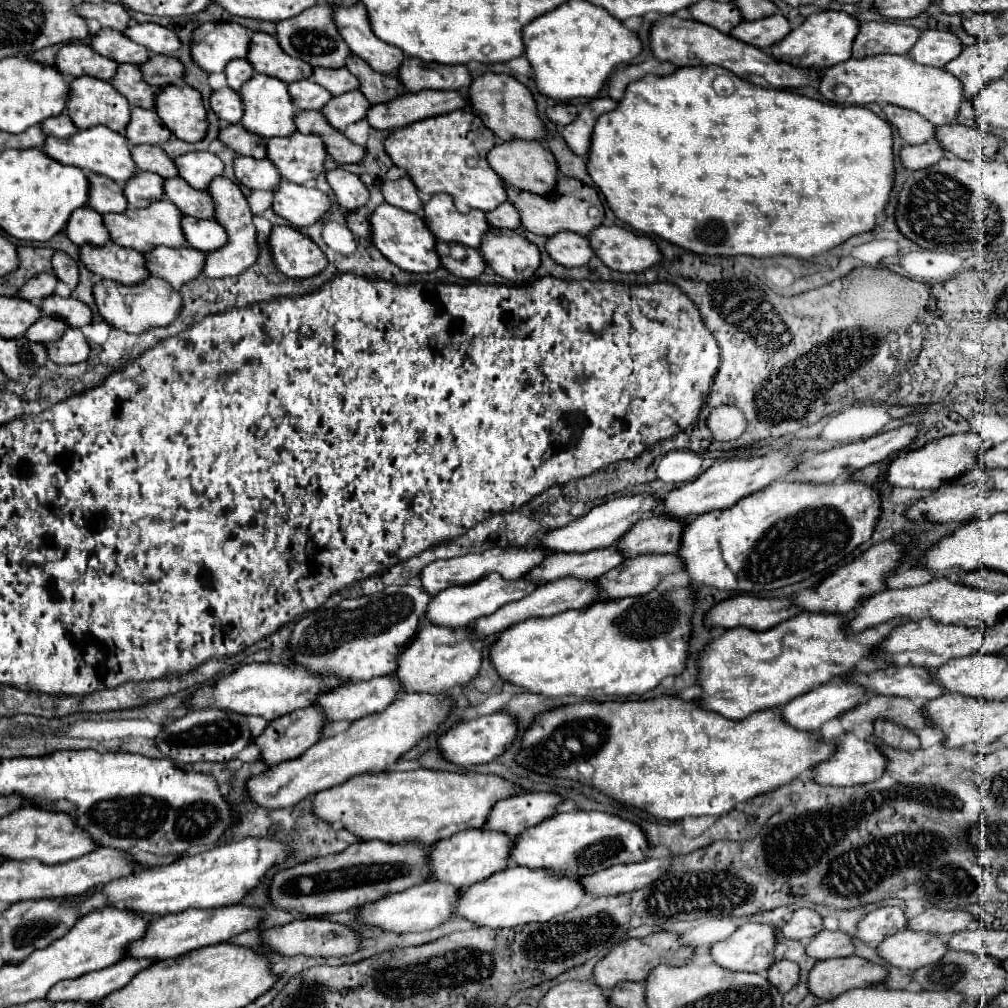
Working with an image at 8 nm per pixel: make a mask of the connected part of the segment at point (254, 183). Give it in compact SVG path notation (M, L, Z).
M237 156L235 158L235 176L237 180L255 190L275 190L281 182L279 178L279 170L275 170L275 166L271 166L271 162L263 160L255 160L255 158L247 158L247 156Z

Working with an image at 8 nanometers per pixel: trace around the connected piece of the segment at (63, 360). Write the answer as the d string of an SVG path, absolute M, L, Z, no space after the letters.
M69 328L61 340L57 342L47 342L45 344L49 350L49 360L57 364L77 364L89 358L89 344L79 328Z

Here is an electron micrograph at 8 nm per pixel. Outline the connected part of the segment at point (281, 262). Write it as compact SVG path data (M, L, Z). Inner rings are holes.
M273 226L269 246L275 266L289 278L311 278L327 268L323 250L293 226Z

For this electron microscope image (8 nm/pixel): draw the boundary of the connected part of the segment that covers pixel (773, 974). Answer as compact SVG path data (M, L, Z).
M777 960L771 968L769 968L769 982L773 986L779 988L779 992L789 992L791 988L795 988L799 984L801 972L799 966L791 960Z

